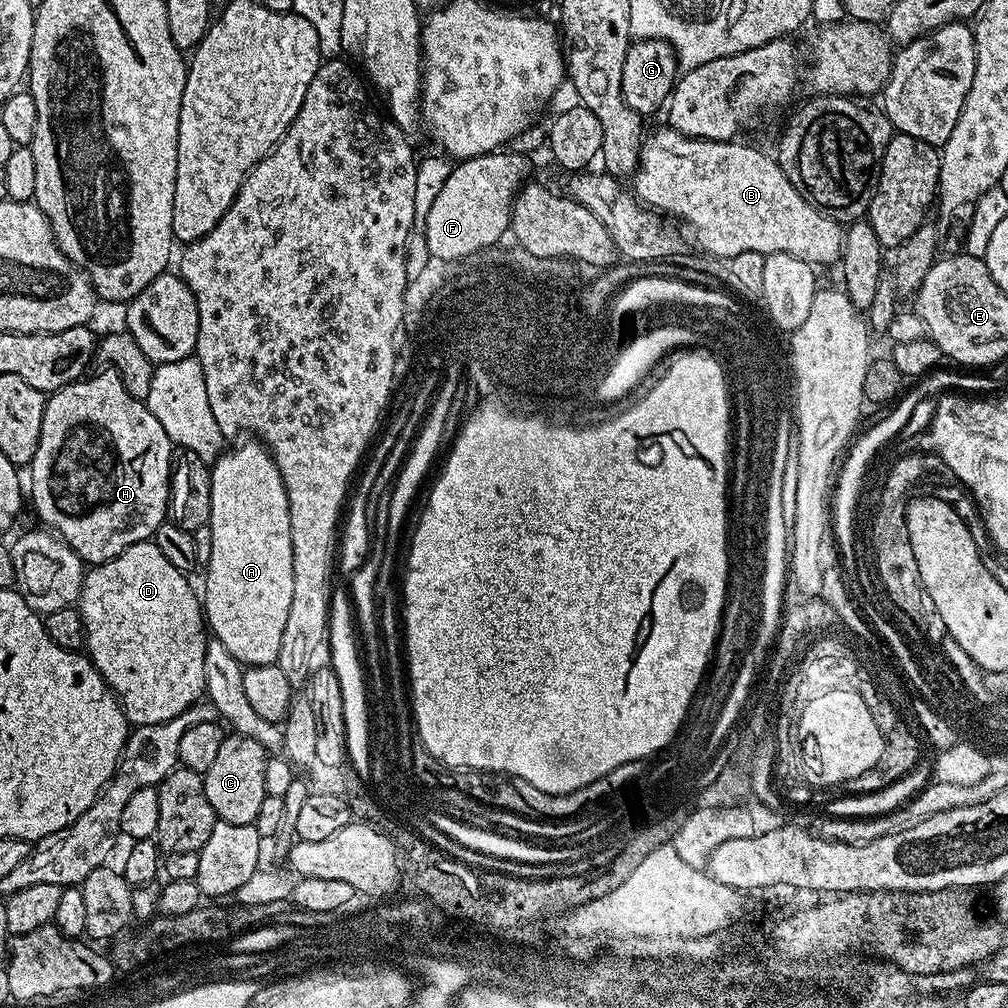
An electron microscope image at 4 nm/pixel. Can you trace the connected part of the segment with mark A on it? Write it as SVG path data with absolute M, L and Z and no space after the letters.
M259 442L251 443L240 444L237 448L232 449L229 447L223 454L217 456L216 463L211 465L212 509L207 524L212 528L213 548L206 559L208 573L204 576L204 592L202 588L202 611L211 635L218 642L222 642L222 646L226 646L226 650L230 650L230 654L234 654L234 658L238 658L240 663L245 666L274 664L279 661L282 630L286 630L286 618L290 614L290 606L294 598L294 558L292 557L292 539L290 538L290 510L288 509L288 499L282 482L282 474L272 460L272 456L268 453L268 449Z

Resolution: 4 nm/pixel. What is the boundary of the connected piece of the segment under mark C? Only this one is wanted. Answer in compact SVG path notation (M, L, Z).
M225 735L214 762L203 772L206 802L215 810L219 819L235 824L255 824L258 810L262 810L266 790L266 762L269 753L250 736Z

